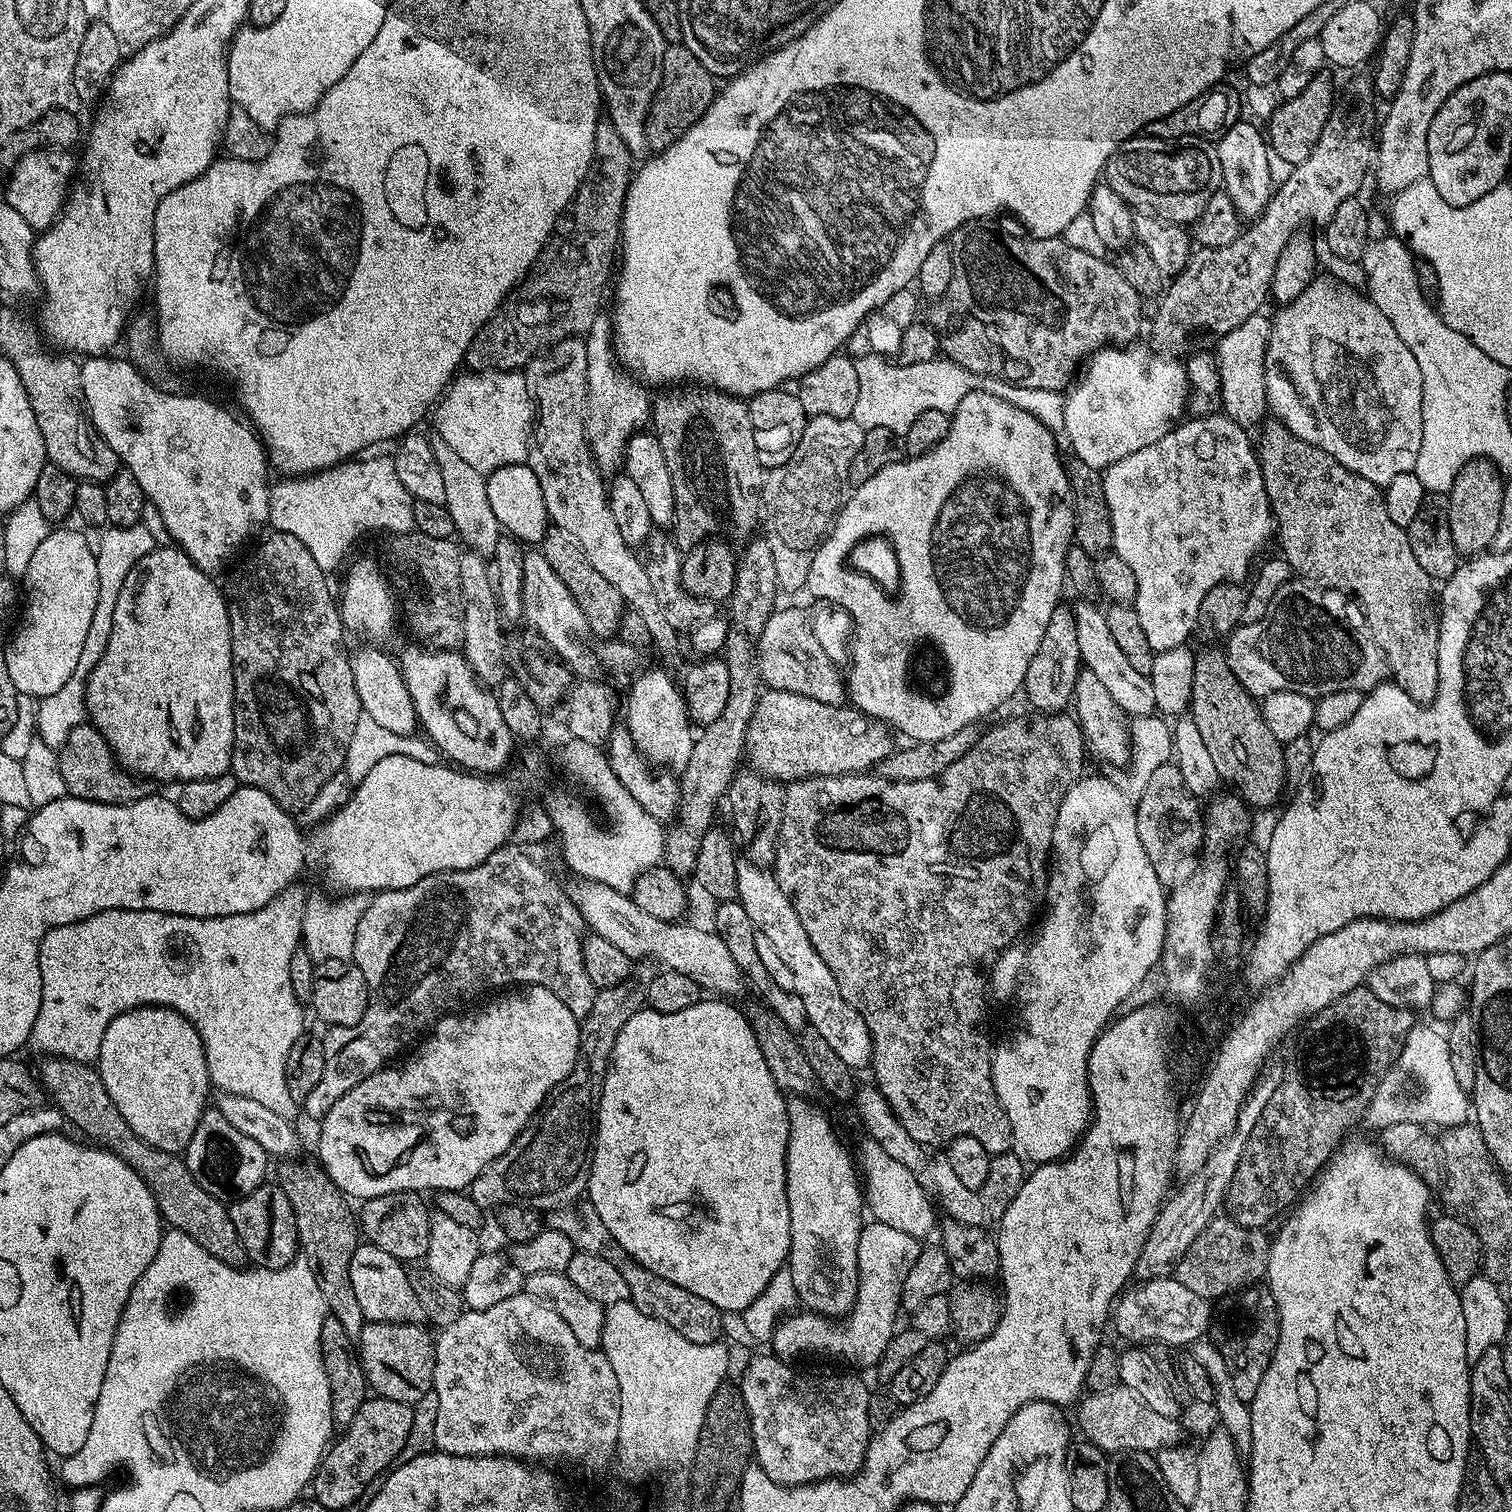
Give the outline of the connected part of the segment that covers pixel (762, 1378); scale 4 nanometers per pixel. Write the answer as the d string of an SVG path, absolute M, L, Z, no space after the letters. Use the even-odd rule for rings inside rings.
M775 1354L767 1355L754 1357L745 1366L744 1377L738 1383L752 1427L755 1463L773 1482L785 1486L816 1484L820 1480L847 1478L859 1472L873 1431L868 1417L870 1388L856 1376L815 1376Z

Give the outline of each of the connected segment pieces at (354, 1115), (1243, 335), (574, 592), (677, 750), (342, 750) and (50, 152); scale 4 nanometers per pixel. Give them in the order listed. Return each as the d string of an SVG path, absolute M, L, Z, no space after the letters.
M520 986L497 996L500 996L497 1000L492 1000L489 1004L484 1004L481 1008L466 1013L465 1016L456 1017L456 1014L449 1014L439 1017L427 1033L428 1040L424 1041L404 1064L386 1066L375 1072L370 1078L358 1082L358 1086L354 1086L354 1090L350 1090L342 1098L338 1098L338 1102L334 1102L334 1106L330 1110L330 1114L326 1114L323 1120L319 1121L321 1160L319 1163L322 1165L323 1171L328 1173L332 1183L344 1193L345 1197L351 1198L353 1201L356 1199L356 1202L363 1202L391 1192L424 1194L427 1193L427 1188L442 1192L467 1189L490 1162L498 1159L513 1144L516 1135L527 1126L533 1114L542 1106L548 1093L554 1090L554 1086L558 1086L564 1081L566 1074L570 1074L570 1070L574 1070L580 1049L580 1020L574 1014L570 1014L570 1010L566 1010L566 1002L562 1002L562 998L558 998L558 994L554 994L542 986Z
M1257 314L1246 318L1242 326L1223 333L1217 339L1220 341L1216 344L1216 350L1214 349L1215 363L1220 372L1219 407L1223 415L1238 422L1238 426L1242 426L1245 430L1252 430L1252 427L1255 429L1269 411L1266 394L1266 350L1271 333L1271 319L1267 315L1264 317L1264 314Z
M552 526L545 532L542 551L546 562L550 562L550 570L554 570L558 578L562 578L566 590L570 590L570 594L578 602L587 631L592 631L596 638L615 637L620 631L620 619L626 611L622 594L618 594L618 590L614 590L614 586L610 586L610 582L606 582L606 578L602 578L602 574L598 574L598 570L594 570L590 562L586 562L586 554L582 554L579 546L559 528Z
M656 668L650 669L649 672L641 671L636 678L637 680L632 684L632 689L628 692L627 730L632 735L632 741L649 761L657 760L664 767L661 769L672 774L679 774L683 772L686 762L690 762L690 750L694 739L694 725L688 718L688 709L684 706L681 689L678 687L677 681L675 684L666 673Z
M273 531L271 535L265 535L263 537L265 540L245 558L244 565L240 568L240 573L233 578L232 585L226 588L228 617L230 618L230 626L232 627L232 669L234 670L234 694L236 695L236 705L234 706L234 742L232 743L232 766L230 771L241 785L262 790L266 794L270 794L270 798L274 798L274 802L278 802L280 808L284 808L287 812L293 814L300 814L303 813L306 806L310 806L310 802L314 802L314 794L318 794L318 790L322 790L322 786L326 786L326 782L330 782L330 778L334 778L334 774L342 771L344 759L346 758L346 750L350 750L350 738L354 735L354 725L358 723L358 718L362 715L362 709L360 707L360 699L358 698L358 690L354 686L350 652L349 649L344 649L346 629L344 627L344 621L340 618L340 606L337 597L334 595L334 588L332 592L331 586L328 585L329 577L322 570L318 570L318 562L314 562L314 557L310 554L310 550L306 550L306 546L302 546L302 542L298 542L298 538L294 538L294 534L282 534L281 532Z
M36 148L24 156L19 156L15 166L10 169L9 176L12 177L4 188L3 199L14 210L18 210L22 218L26 218L26 222L33 230L48 228L60 215L76 168L78 172L77 157L75 160L72 155L67 148Z

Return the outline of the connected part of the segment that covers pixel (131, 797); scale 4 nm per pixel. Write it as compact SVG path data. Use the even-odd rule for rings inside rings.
M83 722L70 732L58 749L62 779L68 787L69 796L93 800L103 804L131 804L146 794L145 781L141 777L120 767L112 754L112 747L102 733L91 723Z

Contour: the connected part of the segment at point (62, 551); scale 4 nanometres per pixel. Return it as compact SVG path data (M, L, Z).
M60 526L57 530L49 531L46 538L42 538L42 542L38 542L38 550L34 550L34 558L30 558L30 566L22 577L22 588L28 591L28 605L24 608L24 625L16 632L16 637L8 644L8 649L3 649L2 654L6 658L6 670L10 670L10 682L14 682L17 693L21 697L36 696L35 698L43 698L50 694L57 693L62 686L66 685L70 676L75 673L75 667L78 666L78 658L81 657L82 644L86 639L86 632L90 627L90 620L94 615L94 606L98 602L98 566L96 565L96 553L93 545L88 545L88 540L80 532L75 532L72 528L64 528L68 526Z

